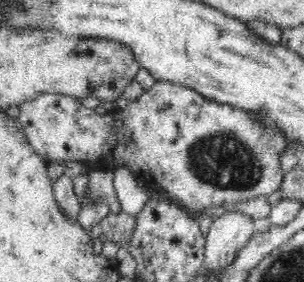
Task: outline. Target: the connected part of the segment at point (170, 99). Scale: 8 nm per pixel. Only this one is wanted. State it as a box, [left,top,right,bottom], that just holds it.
[18,81,288,208]

